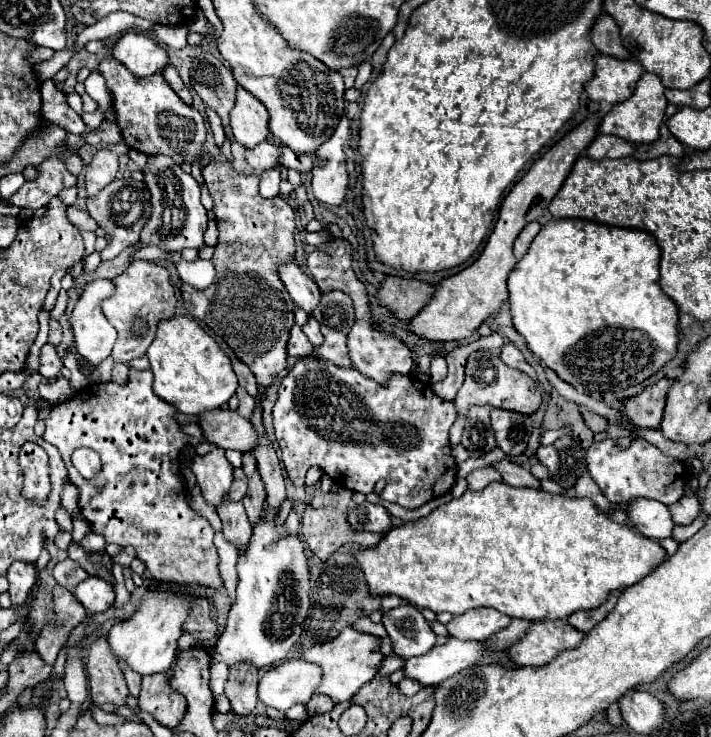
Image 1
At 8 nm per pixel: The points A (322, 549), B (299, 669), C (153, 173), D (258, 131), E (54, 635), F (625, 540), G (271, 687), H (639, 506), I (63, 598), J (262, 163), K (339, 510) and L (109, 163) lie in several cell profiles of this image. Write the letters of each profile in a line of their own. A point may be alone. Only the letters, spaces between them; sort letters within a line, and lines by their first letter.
A K
B G
C
D
E I
F
H
J
L

